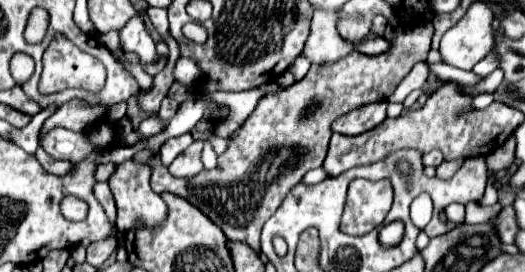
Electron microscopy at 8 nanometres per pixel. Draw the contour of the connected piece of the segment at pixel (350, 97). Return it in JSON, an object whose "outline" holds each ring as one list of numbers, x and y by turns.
{"outline":[[416,20,406,32,396,36,392,48,380,56,350,52,332,64,312,64,304,80,288,86,280,94,264,96,240,130,234,132,226,152,218,156,218,166,202,170,194,178,174,178,168,168,160,164,158,150,142,150,134,158,152,164,154,192,170,192,186,198,200,208,228,240,246,242,258,252,264,222,280,208,286,194,302,182,308,170,322,166,332,136,332,122,350,110,386,100,412,66,426,60,432,34,434,28,430,22]]}

